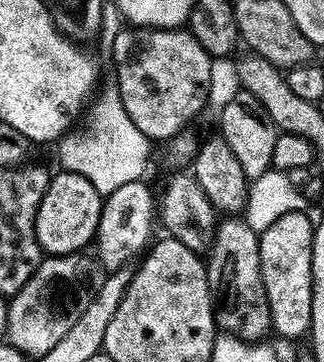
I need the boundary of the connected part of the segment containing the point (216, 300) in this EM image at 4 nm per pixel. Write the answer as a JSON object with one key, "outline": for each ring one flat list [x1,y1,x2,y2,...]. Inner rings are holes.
{"outline":[[226,216,223,217,223,222,222,219,215,225,214,228,214,234,212,237,212,241,208,247,208,254,211,254,212,257,214,258,222,258,222,271,219,272,218,274,218,282,216,278,216,285,213,287,212,290,212,301,214,303,214,320,217,326,217,329,219,331,222,330,227,330,228,333,227,335,233,336,235,339,238,340,262,340,265,338,262,338,265,336,265,334,268,334,268,329,270,327,270,313,267,310,267,300,266,296,263,292,262,288,262,277,260,276,260,256,258,252,258,235,259,231,257,229,253,230,252,227,249,226,248,223,246,222,241,222,241,217,238,216]]}

